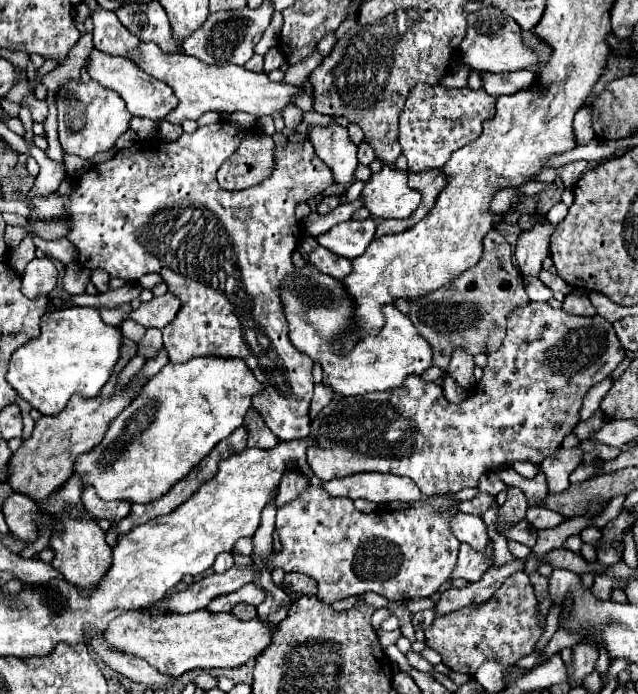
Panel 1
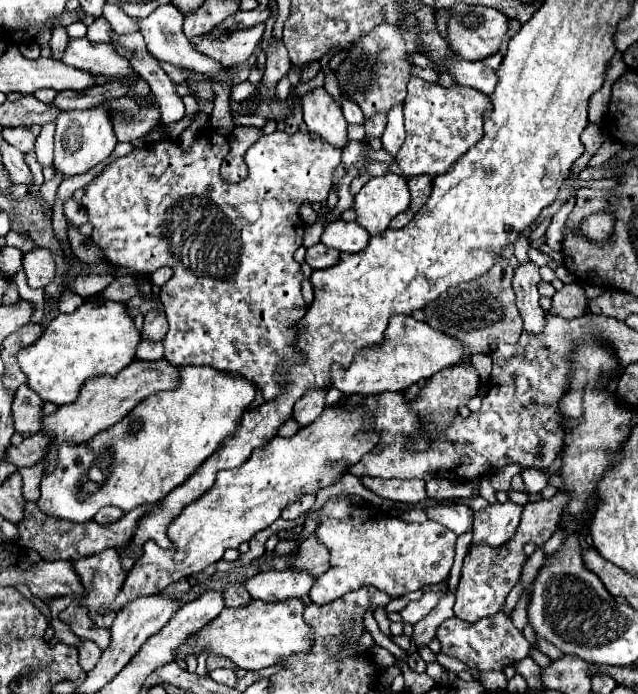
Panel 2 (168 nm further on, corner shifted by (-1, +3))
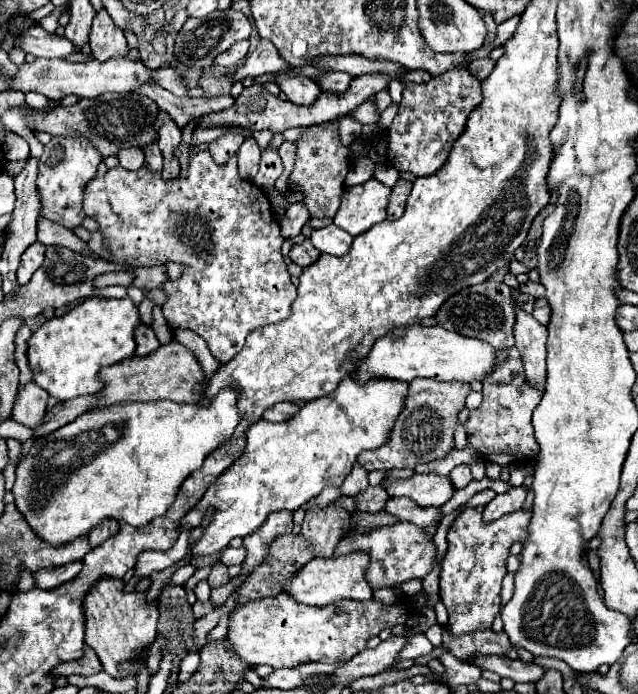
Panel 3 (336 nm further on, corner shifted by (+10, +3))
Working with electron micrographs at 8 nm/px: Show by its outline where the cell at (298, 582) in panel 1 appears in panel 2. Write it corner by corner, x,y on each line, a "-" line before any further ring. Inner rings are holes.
311,535
307,537
297,553
295,553
295,561
293,561
293,569
299,571
307,571
317,578
330,568
330,553
321,543
317,543
317,539

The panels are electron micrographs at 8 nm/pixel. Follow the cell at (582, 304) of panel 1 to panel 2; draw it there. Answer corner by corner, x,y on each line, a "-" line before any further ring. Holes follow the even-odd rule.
577,281
567,283
561,291
555,293
551,313
553,313
553,315
561,315
561,317
565,317
565,319
573,319
573,317
585,315
585,313
587,313
585,289
583,289

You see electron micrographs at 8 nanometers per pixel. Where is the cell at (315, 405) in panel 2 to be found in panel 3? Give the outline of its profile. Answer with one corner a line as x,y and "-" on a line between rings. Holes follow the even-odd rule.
282,401
282,403
276,403
270,409
266,409
262,419
268,419
268,421
284,421
284,419
290,419
296,411
298,411
298,407
294,403

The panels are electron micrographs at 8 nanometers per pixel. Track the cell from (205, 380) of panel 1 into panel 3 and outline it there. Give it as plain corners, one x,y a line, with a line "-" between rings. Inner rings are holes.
234,389
220,391
206,409
200,409
200,405
194,403
178,405
170,400
158,400
120,403
82,413
76,421
52,431
46,437
38,437
30,453
16,465
16,483
12,489
16,507
32,531
52,547
86,537
104,519
116,519
126,521
132,527
144,527
154,517
160,517
164,511
168,511
184,479
200,469
206,455
234,433
238,421
240,413
236,407

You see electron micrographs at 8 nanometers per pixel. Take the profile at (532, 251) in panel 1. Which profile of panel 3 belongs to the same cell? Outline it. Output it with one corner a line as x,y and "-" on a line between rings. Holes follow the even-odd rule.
518,309
516,315
516,349
524,361
524,375
530,387
544,391
546,385
546,327
536,323
530,313

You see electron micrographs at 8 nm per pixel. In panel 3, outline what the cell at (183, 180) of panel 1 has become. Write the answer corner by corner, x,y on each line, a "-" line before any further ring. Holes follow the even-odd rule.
200,151
190,159
188,175
172,181
164,181
160,173
154,173
148,167
138,171
128,171
124,167
108,169
106,175
94,177
88,183
84,211
98,221
104,239
110,241
106,251
112,261
148,267
168,261
186,265
180,279
164,285
164,291
168,293
168,301
162,305
164,317
170,327
192,329
204,337
212,355
220,363
226,363
240,353
250,331
290,317
296,287
290,281
280,253
284,237
280,235
278,223
274,223
272,207
264,189
238,175
236,157
230,157
226,165
218,165
210,157
210,151

